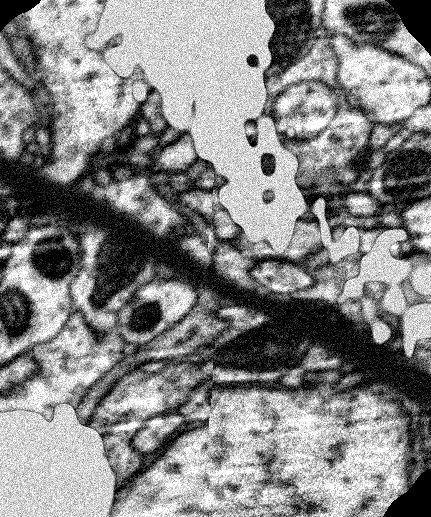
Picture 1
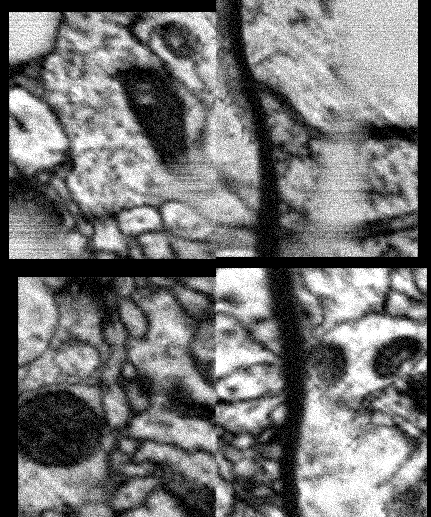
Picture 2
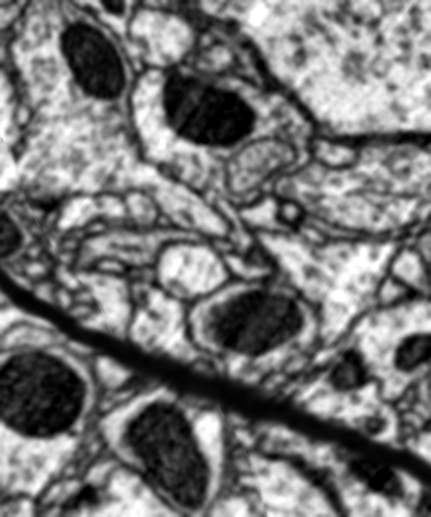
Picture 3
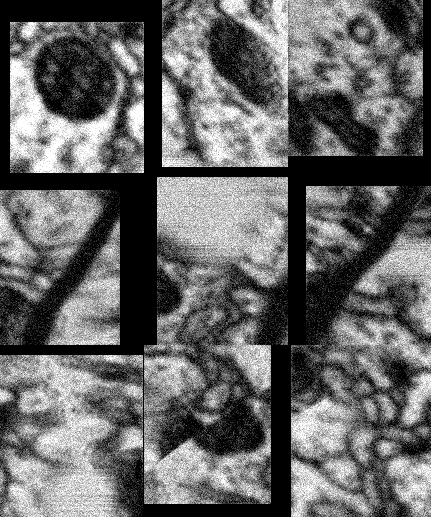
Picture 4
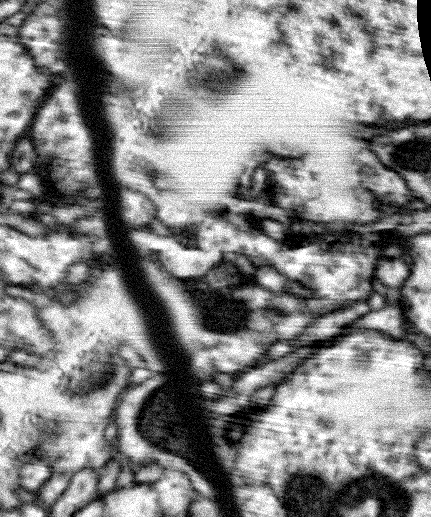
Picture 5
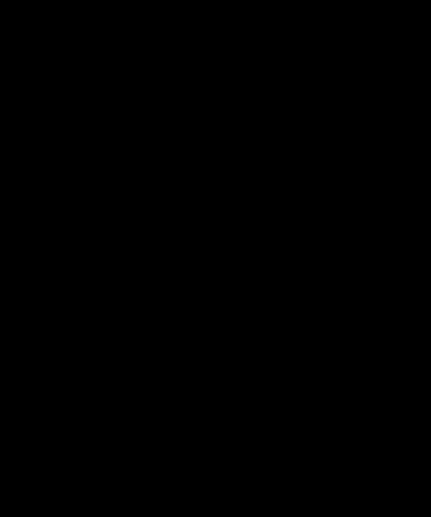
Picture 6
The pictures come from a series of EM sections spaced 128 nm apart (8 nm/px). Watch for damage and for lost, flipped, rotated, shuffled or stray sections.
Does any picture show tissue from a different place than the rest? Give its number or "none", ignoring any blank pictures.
none

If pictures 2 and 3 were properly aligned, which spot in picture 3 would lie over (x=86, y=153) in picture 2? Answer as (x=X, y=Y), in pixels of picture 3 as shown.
(x=43, y=138)

